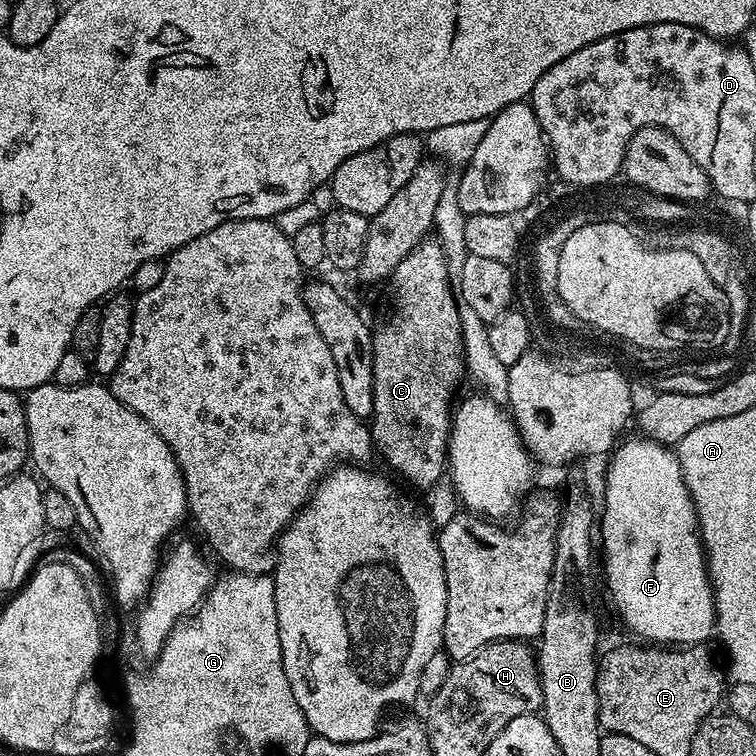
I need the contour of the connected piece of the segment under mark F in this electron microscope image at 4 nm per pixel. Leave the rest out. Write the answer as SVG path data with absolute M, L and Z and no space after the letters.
M647 438L625 439L611 453L606 464L604 477L604 490L602 493L602 510L604 516L598 520L598 540L604 543L604 580L608 583L608 596L620 615L620 620L637 636L640 642L659 646L700 646L700 643L709 635L713 635L716 626L716 599L712 596L712 582L708 578L708 566L704 545L700 539L700 526L696 518L696 508L692 504L692 497L688 494L688 488L684 485L684 475L680 473L680 462L675 451L669 450L665 445Z

